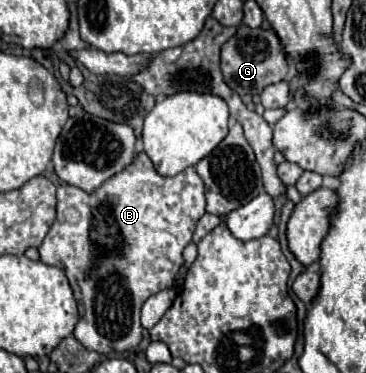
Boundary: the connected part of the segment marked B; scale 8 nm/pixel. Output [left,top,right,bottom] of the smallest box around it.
[39,152,205,354]

